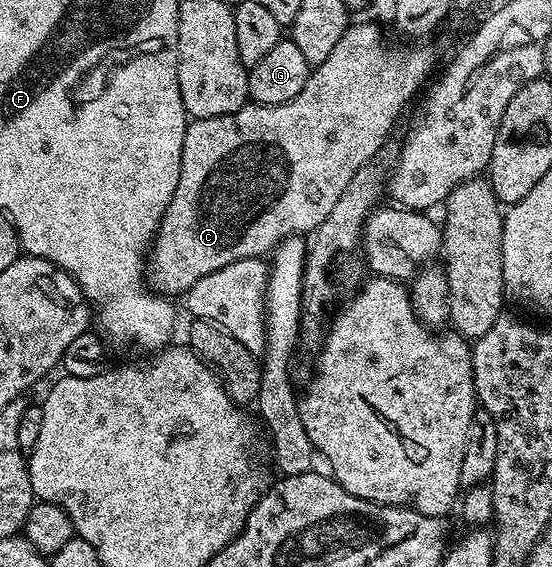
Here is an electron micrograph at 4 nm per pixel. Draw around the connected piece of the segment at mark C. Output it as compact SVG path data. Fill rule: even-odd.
M361 21L358 25L357 22L350 24L349 29L343 31L343 39L335 43L331 55L327 55L327 59L323 59L323 63L319 63L310 72L307 83L303 83L303 91L299 91L295 99L278 105L247 103L237 113L190 120L185 126L183 135L183 159L179 167L179 187L175 187L175 195L171 195L167 211L157 229L157 235L153 238L151 268L147 273L148 284L162 295L174 295L173 293L184 295L190 287L199 283L199 279L203 279L203 275L211 275L211 271L219 271L219 267L227 267L227 263L235 263L244 257L261 257L268 254L285 237L312 234L313 230L319 227L319 223L323 223L323 219L331 215L331 207L335 207L347 183L355 179L359 167L366 165L390 140L389 132L392 131L397 116L404 111L405 104L420 91L421 84L425 80L426 82L430 80L429 72L433 69L432 51L424 49L421 46L424 44L421 43L401 44L405 45L388 45L381 38L380 27L372 25L369 21Z

